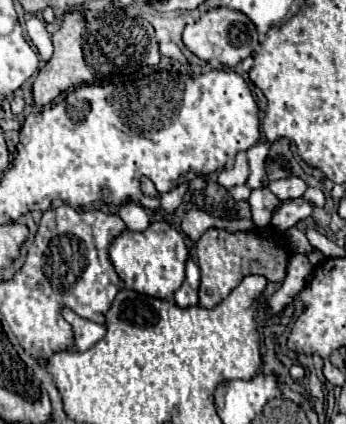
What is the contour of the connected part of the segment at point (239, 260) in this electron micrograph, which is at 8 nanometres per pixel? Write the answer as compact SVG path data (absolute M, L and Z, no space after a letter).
M270 227L270 233L266 229L258 229L252 233L228 233L222 229L208 229L198 243L195 243L195 260L200 267L202 279L200 279L200 305L204 309L216 307L222 299L230 295L230 291L242 281L246 275L264 275L268 281L282 283L286 275L288 259L294 255L290 251L286 239L282 233L278 233L274 227Z

